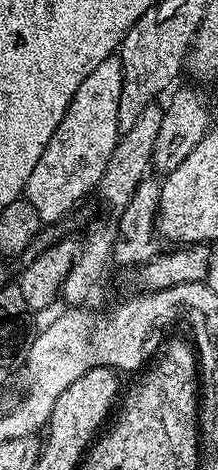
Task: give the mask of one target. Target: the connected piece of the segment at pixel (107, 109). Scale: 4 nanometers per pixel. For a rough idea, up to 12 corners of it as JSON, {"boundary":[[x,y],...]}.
{"boundary":[[121,58],[100,61],[44,145],[24,197],[58,223],[118,144]]}

